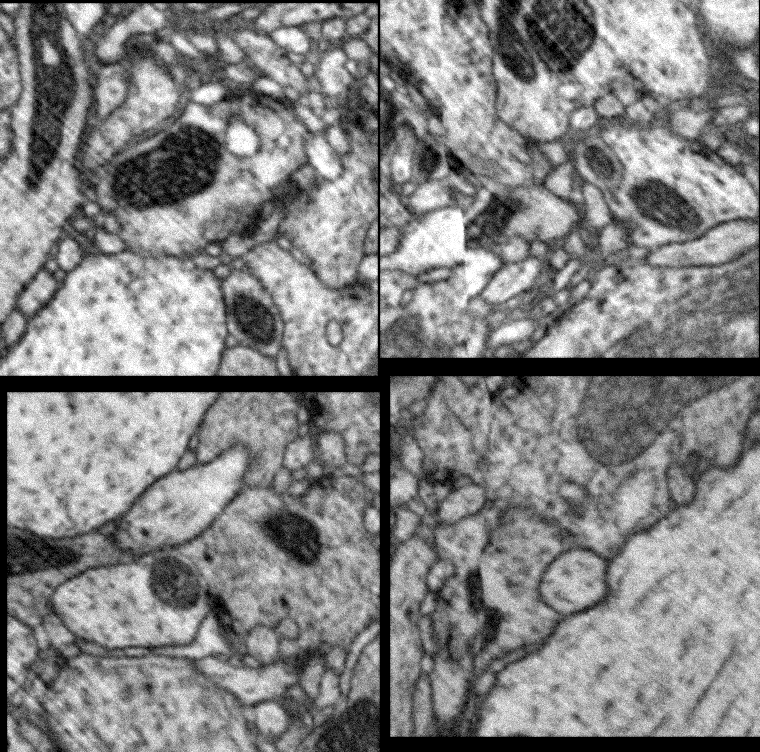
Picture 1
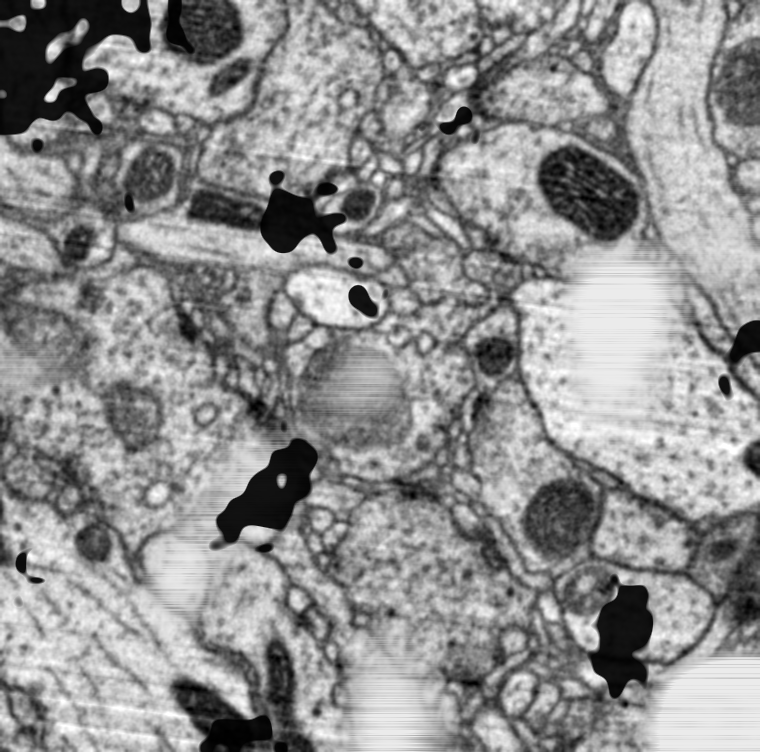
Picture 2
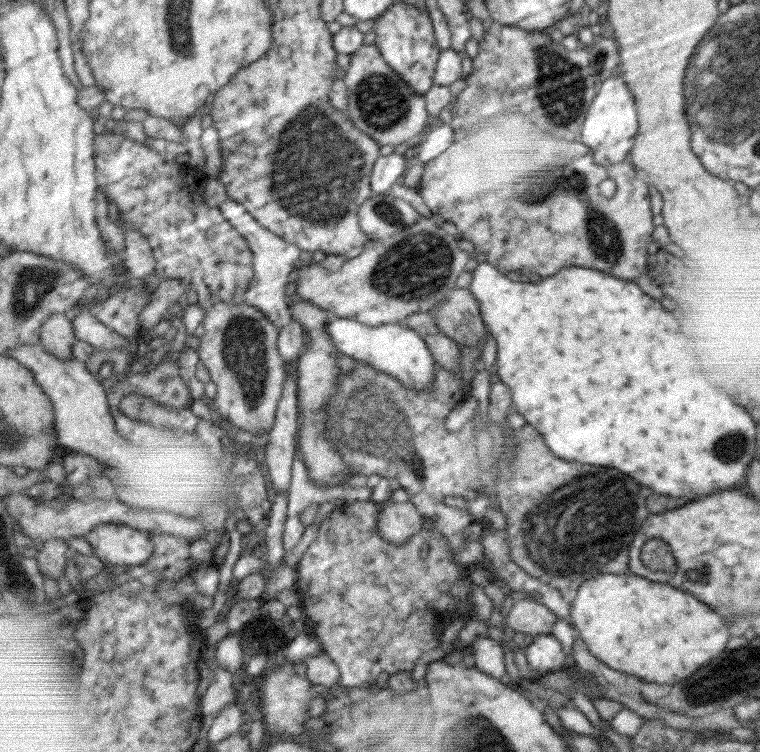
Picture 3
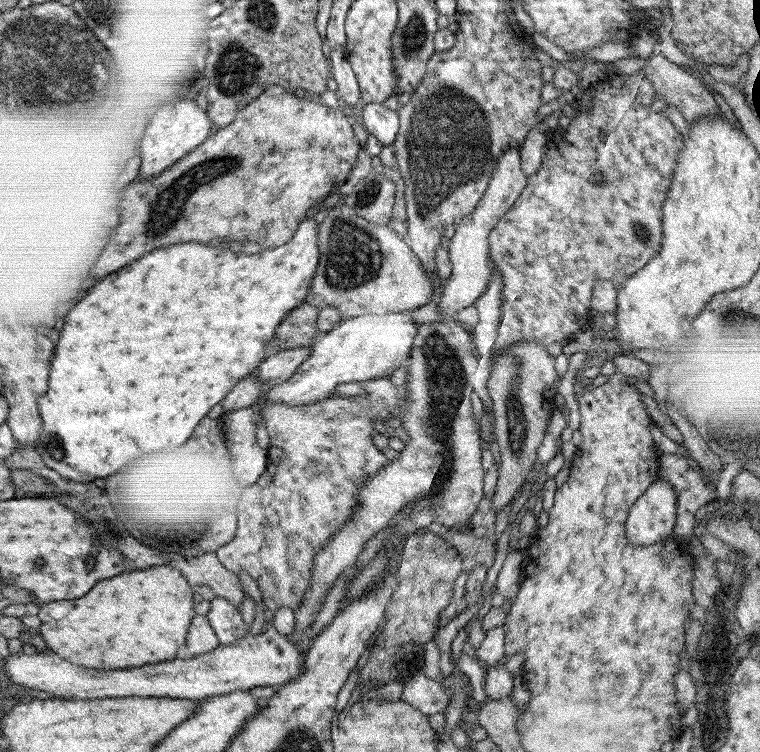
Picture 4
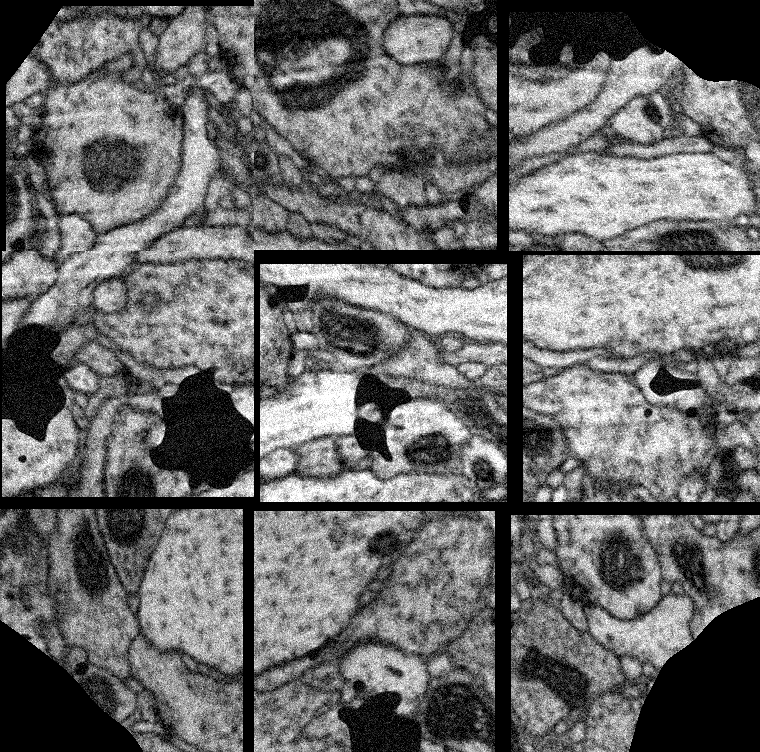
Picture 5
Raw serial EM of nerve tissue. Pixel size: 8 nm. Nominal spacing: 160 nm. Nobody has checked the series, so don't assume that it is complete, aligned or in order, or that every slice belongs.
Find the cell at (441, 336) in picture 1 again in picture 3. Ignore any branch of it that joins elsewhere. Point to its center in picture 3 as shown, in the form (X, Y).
(403, 434)

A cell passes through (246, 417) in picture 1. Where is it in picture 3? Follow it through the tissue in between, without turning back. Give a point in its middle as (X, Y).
(565, 523)

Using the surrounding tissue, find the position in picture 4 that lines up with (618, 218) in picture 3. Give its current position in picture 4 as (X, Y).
(141, 202)

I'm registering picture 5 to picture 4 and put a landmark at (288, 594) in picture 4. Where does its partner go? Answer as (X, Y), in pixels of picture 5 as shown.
(129, 313)

